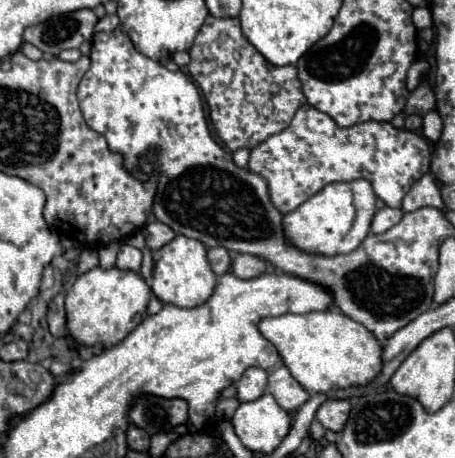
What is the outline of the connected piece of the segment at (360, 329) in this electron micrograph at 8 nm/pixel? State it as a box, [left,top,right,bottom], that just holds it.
[260,309,382,393]

